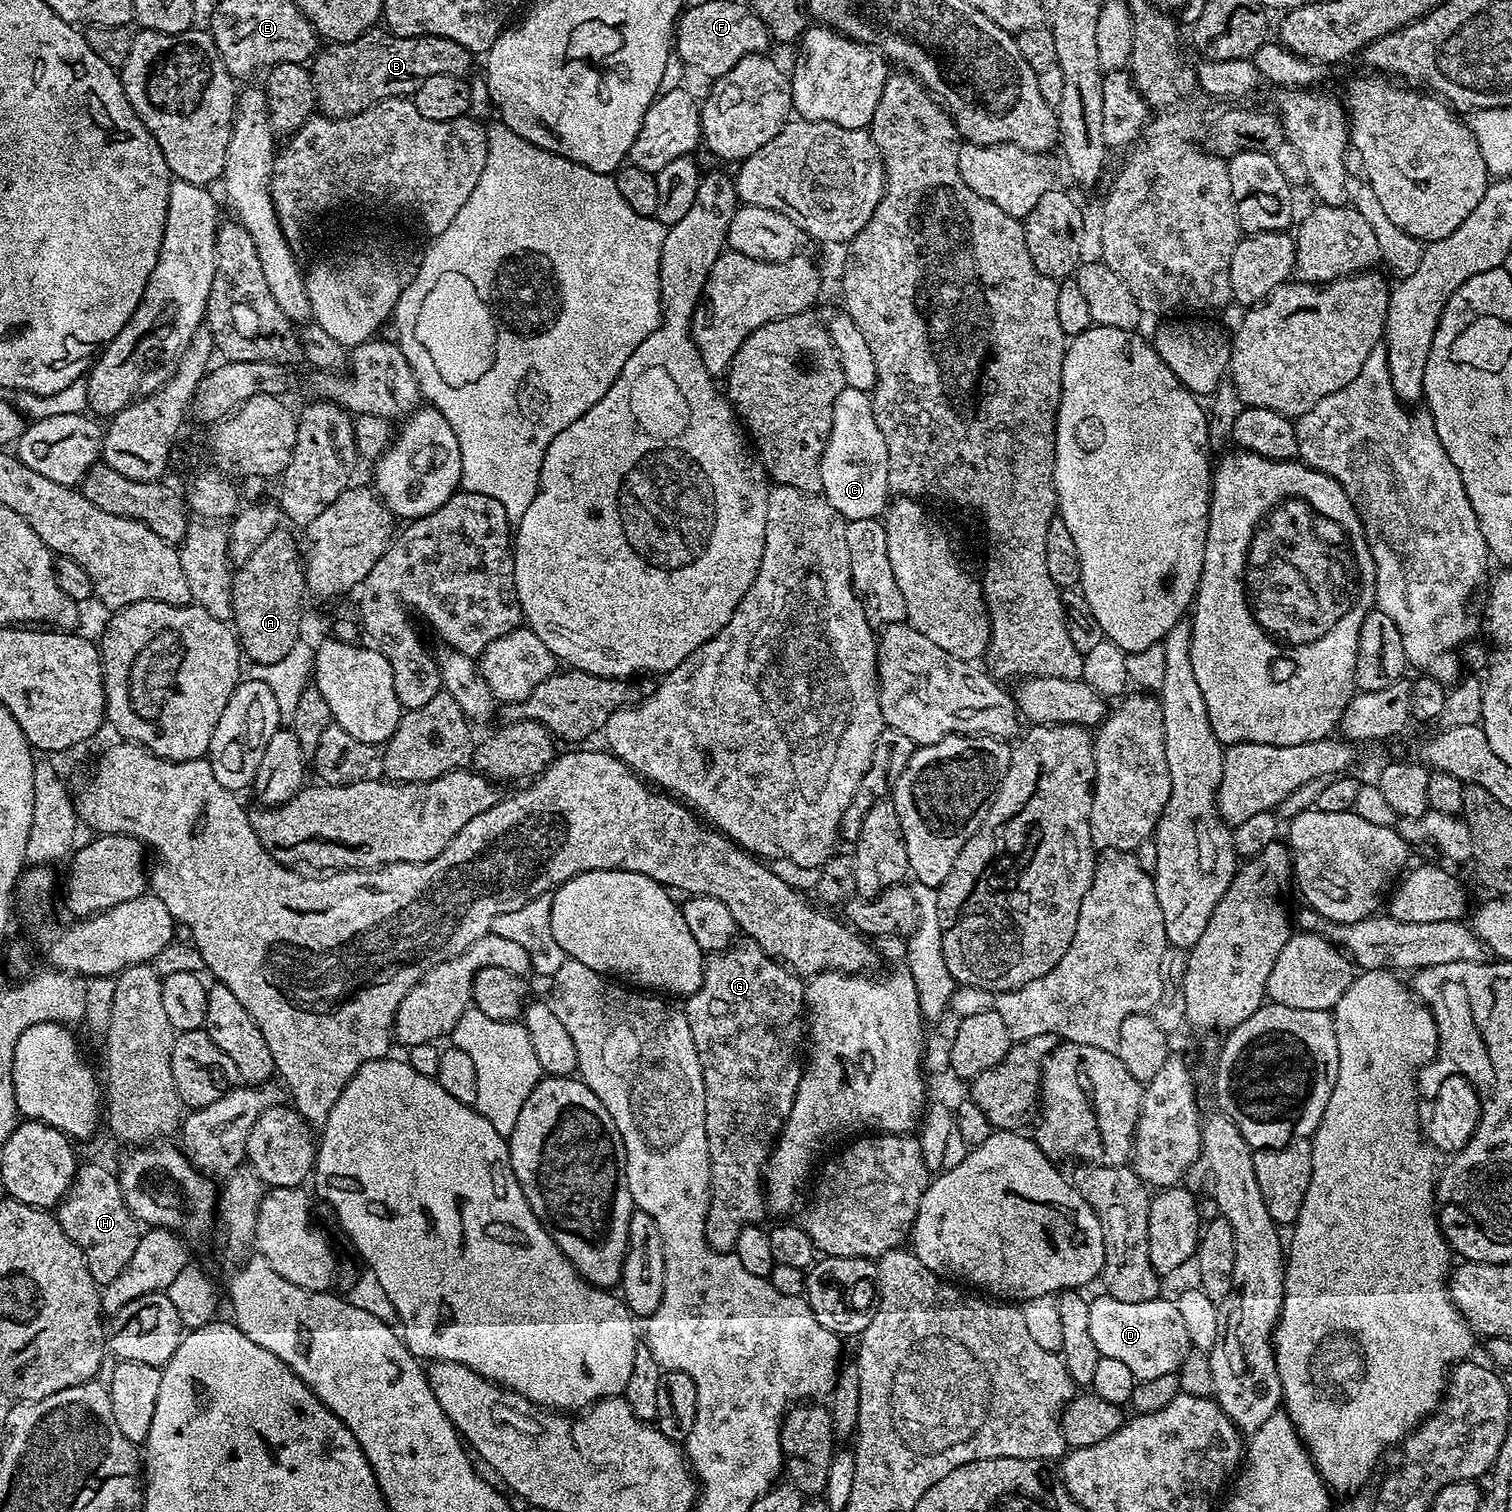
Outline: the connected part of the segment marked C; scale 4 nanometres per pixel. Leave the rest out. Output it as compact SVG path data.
M847 386L834 398L832 425L828 439L824 441L824 453L820 459L820 492L825 500L842 514L845 520L883 517L889 503L888 451L886 438L874 422L871 395Z

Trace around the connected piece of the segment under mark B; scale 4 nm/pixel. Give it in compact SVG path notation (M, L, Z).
M369 30L350 42L319 51L310 66L317 107L334 118L353 116L379 100L411 97L434 74L467 77L473 53L441 36L393 36L387 30Z

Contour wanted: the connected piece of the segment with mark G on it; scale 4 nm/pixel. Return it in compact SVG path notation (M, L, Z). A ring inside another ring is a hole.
M737 938L722 952L713 952L704 961L704 977L702 986L693 996L687 997L686 1015L690 1034L694 1038L694 1046L698 1054L698 1062L702 1066L704 1079L704 1101L706 1102L706 1138L708 1139L708 1157L710 1158L710 1178L712 1179L712 1193L710 1206L704 1223L704 1236L710 1247L717 1250L732 1250L736 1247L736 1239L740 1231L748 1224L759 1225L760 1219L766 1213L766 1193L762 1187L762 1177L768 1162L768 1157L774 1147L774 1141L780 1135L782 1122L787 1120L790 1110L794 1106L796 1087L800 1081L802 1071L802 1056L800 1060L800 1027L805 1027L806 1020L806 984L791 968L775 960L770 954L758 946L758 942L747 938Z

